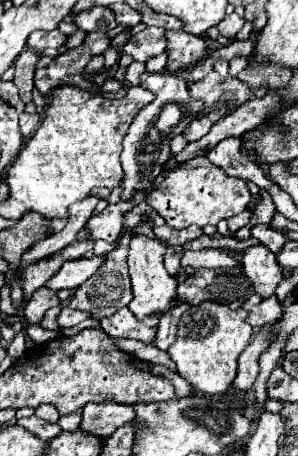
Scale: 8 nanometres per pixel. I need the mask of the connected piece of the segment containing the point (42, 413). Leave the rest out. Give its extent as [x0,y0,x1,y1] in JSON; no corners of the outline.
[36,404,60,422]

